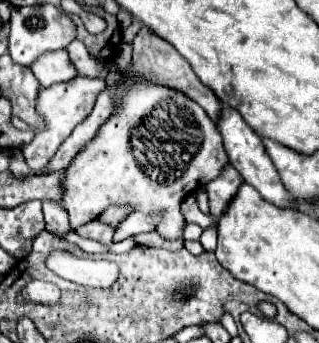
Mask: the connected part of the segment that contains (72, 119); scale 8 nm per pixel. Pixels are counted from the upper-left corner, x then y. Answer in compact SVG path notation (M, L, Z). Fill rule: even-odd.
M75 76L71 82L53 84L49 88L43 88L37 98L37 112L45 118L45 130L35 134L35 138L23 146L23 156L27 164L33 170L43 170L51 156L57 152L59 146L65 142L65 138L71 134L71 130L87 118L95 106L97 96L105 90L105 80L101 78L87 78L87 76Z

